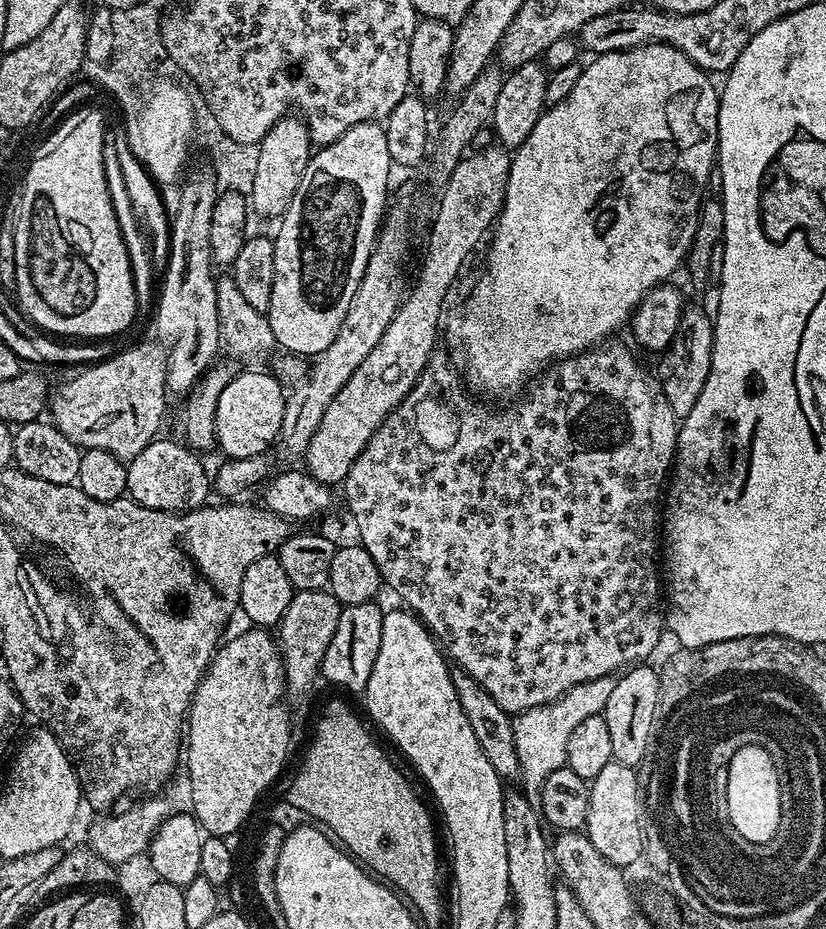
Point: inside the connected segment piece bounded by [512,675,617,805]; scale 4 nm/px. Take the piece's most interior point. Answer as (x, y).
(542, 734)

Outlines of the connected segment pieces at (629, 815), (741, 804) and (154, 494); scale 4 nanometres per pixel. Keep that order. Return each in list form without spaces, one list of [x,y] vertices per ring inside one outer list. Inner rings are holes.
[[[611,760],[596,777],[590,781],[588,793],[588,822],[586,835],[594,842],[594,850],[602,854],[612,864],[627,866],[644,856],[644,821],[640,819],[640,802],[638,798],[637,769],[626,766],[617,760]]]
[[[742,746],[728,764],[726,800],[729,803],[730,822],[735,829],[754,844],[770,842],[768,832],[778,830],[780,820],[780,784],[777,771],[764,752]]]
[[[157,438],[127,461],[127,495],[131,499],[150,510],[163,512],[193,512],[195,508],[205,507],[208,492],[210,496],[210,472],[204,469],[203,462],[196,457],[199,455],[191,447],[180,444]]]

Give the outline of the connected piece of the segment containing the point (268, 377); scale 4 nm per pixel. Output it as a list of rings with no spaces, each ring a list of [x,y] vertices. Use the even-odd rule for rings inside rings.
[[[271,371],[268,372],[244,372],[233,376],[231,382],[222,390],[216,407],[216,443],[219,451],[224,451],[225,457],[233,460],[245,460],[251,456],[264,456],[267,448],[277,443],[282,426],[282,414],[284,413],[284,401],[286,388]]]

